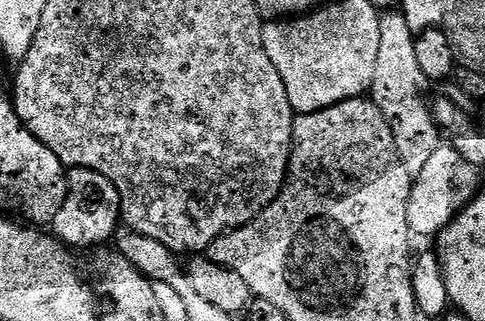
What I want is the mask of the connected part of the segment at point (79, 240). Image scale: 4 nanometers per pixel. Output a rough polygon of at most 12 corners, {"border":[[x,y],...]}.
{"border":[[66,172],[67,195],[53,220],[68,248],[110,242],[121,196],[106,176]]}

